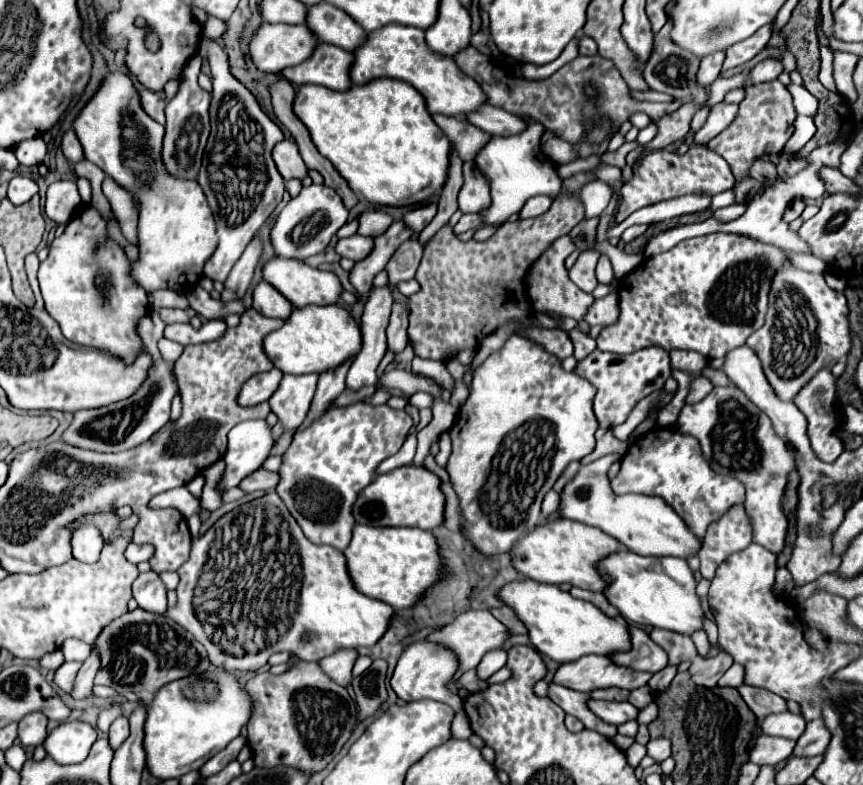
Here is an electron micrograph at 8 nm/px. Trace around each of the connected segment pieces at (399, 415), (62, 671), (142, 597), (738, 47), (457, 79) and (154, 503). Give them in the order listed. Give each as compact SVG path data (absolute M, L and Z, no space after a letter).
M354 403L348 407L334 407L322 419L314 421L306 431L294 435L292 445L284 453L284 463L278 471L280 483L276 487L276 493L282 497L284 505L288 507L288 511L292 513L292 517L298 521L304 535L312 543L330 545L338 551L344 551L350 545L352 529L356 525L352 509L360 491L366 485L370 485L374 467L378 467L380 461L394 455L402 447L410 427L412 427L412 419L404 411L394 411L386 405L372 407L366 403Z
M64 661L64 663L58 667L56 675L54 675L54 683L56 683L62 691L70 693L70 691L74 689L74 679L76 679L76 675L78 675L80 665L82 665L82 663L66 663L66 661Z
M156 571L140 573L140 577L134 581L132 593L142 609L154 611L154 613L166 613L168 589Z
M774 21L764 25L762 29L758 29L752 37L740 41L740 43L734 43L726 49L726 61L724 61L724 69L730 69L730 67L738 67L746 61L750 61L756 53L760 53L764 49L764 45L768 43L770 35L772 35L772 29L774 29Z
M396 23L390 27L382 27L382 31L374 31L374 35L368 35L366 43L358 47L354 57L356 57L352 71L354 85L366 85L378 77L406 81L424 95L428 111L432 115L434 113L448 117L470 115L488 101L480 83L462 73L460 67L454 63L454 59L432 51L424 41L424 31L416 27L402 27Z
M186 485L176 487L176 489L170 489L170 491L166 491L166 493L160 493L160 495L152 497L150 503L148 503L148 507L150 507L150 509L168 509L168 507L174 507L174 509L178 509L184 517L198 515L202 523L210 517L210 511L202 509L200 497L194 497L194 495L186 489Z

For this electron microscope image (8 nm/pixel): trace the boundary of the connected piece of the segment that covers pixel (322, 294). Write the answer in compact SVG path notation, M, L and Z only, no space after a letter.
M282 257L272 259L270 263L264 265L264 279L268 283L272 283L282 295L286 295L286 299L296 303L296 307L334 305L342 299L342 291L344 291L336 273L310 267L310 265L306 265L304 261L298 261L298 259L282 259Z

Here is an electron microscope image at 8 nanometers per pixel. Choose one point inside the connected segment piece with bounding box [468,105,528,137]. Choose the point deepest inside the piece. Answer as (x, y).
(492, 120)

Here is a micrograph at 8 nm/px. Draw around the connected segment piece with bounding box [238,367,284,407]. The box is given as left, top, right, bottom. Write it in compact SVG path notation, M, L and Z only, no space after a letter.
M274 367L266 373L258 373L258 375L250 377L246 381L246 385L242 385L242 391L238 395L238 403L250 407L250 405L258 405L262 401L268 401L272 397L272 393L278 389L282 375L284 373Z

